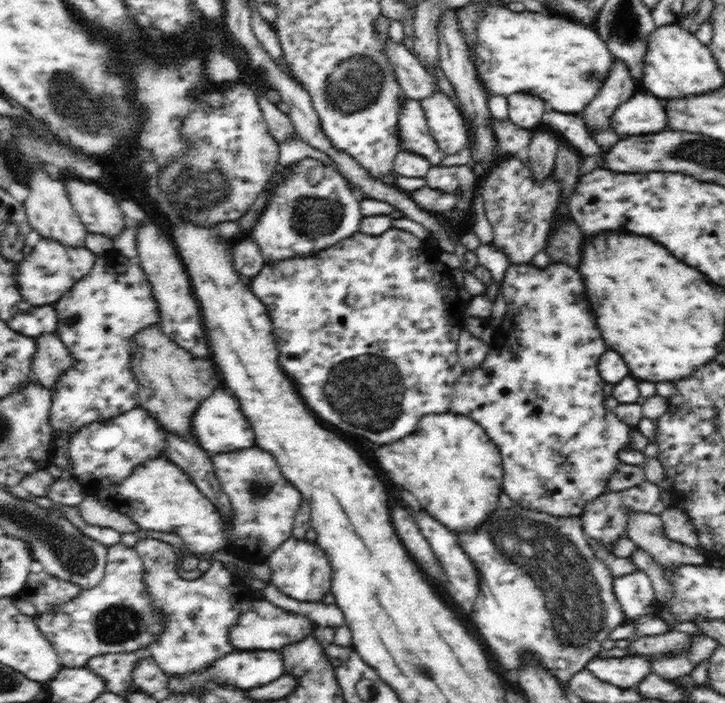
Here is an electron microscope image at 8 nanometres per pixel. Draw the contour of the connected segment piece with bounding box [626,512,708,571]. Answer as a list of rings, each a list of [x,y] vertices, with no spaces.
[[[633,512],[627,516],[627,536],[642,547],[665,571],[678,565],[704,565],[706,557],[696,549],[666,538],[659,515]]]

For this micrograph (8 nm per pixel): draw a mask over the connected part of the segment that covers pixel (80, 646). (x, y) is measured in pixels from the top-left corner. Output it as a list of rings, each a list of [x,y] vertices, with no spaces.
[[[119,542],[107,548],[107,563],[104,578],[91,589],[82,589],[78,596],[71,598],[53,611],[36,613],[33,621],[37,624],[41,635],[51,642],[58,655],[59,665],[66,668],[85,666],[89,658],[110,653],[126,653],[145,651],[154,639],[162,634],[165,620],[163,612],[155,610],[147,595],[147,586],[143,581],[143,560],[136,555],[134,542],[125,544]]]

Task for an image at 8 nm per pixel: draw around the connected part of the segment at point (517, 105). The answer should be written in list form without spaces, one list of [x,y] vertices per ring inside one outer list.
[[[516,92],[507,97],[509,119],[520,128],[534,129],[541,122],[545,101],[533,94]]]

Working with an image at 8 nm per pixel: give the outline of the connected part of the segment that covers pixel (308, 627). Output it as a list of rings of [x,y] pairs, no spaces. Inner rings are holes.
[[[264,598],[246,604],[234,626],[229,628],[229,641],[238,651],[279,651],[290,643],[302,640],[307,634],[312,633],[316,626],[317,624],[315,625],[309,618],[298,613],[288,612]]]

